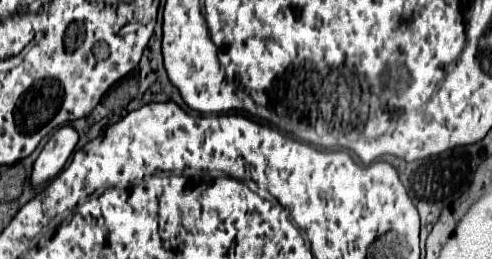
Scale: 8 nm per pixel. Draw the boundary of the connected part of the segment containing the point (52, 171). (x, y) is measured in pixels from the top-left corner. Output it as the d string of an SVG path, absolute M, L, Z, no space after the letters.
M72 125L60 127L44 145L32 169L32 185L46 183L50 177L56 177L66 165L78 143L78 131Z

